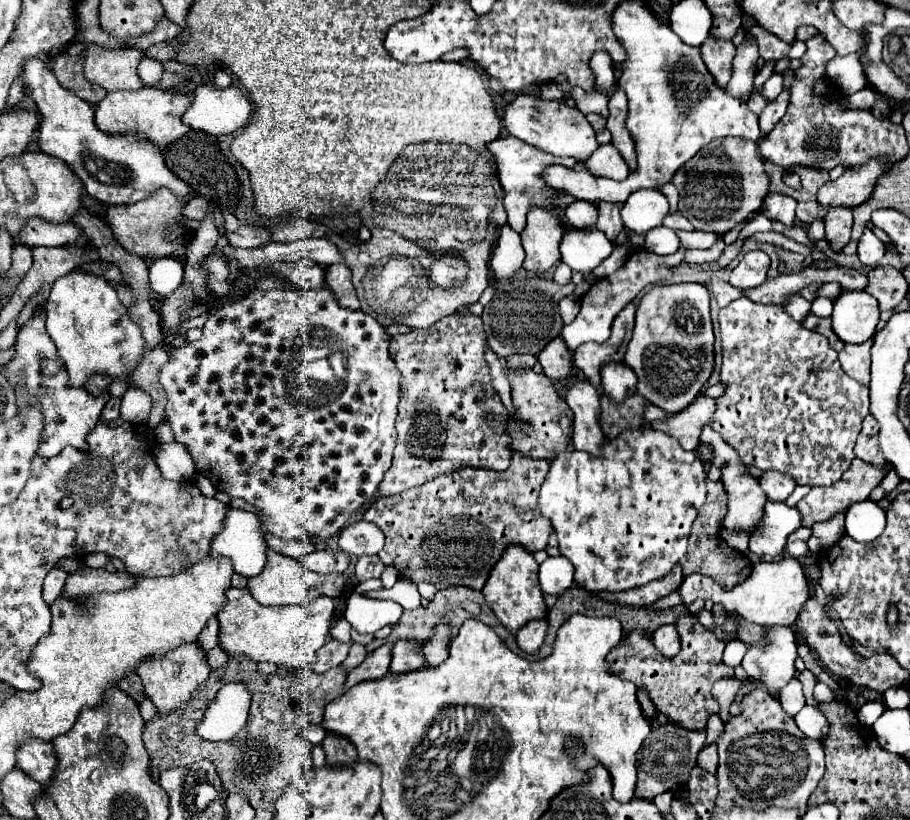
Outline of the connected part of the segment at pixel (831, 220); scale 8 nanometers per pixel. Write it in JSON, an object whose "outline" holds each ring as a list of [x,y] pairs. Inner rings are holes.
{"outline":[[[830,207],[824,217],[826,239],[832,243],[834,251],[840,251],[850,241],[852,229],[852,207]]]}

